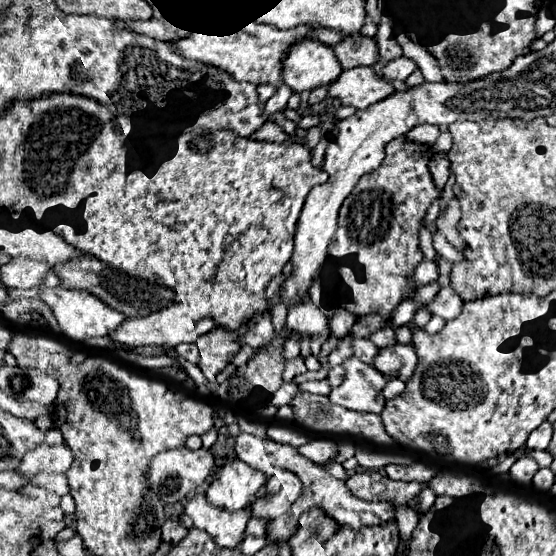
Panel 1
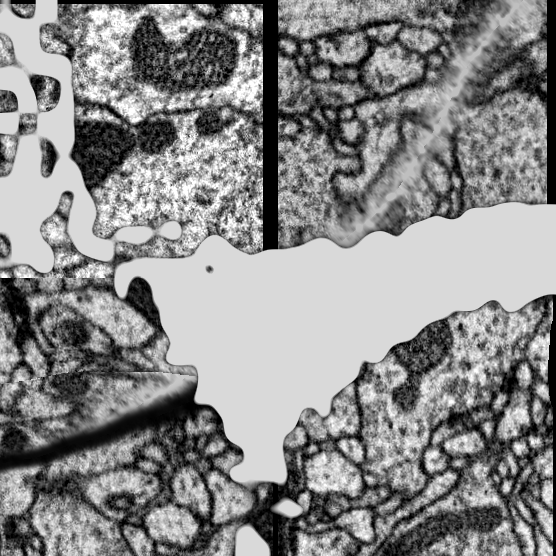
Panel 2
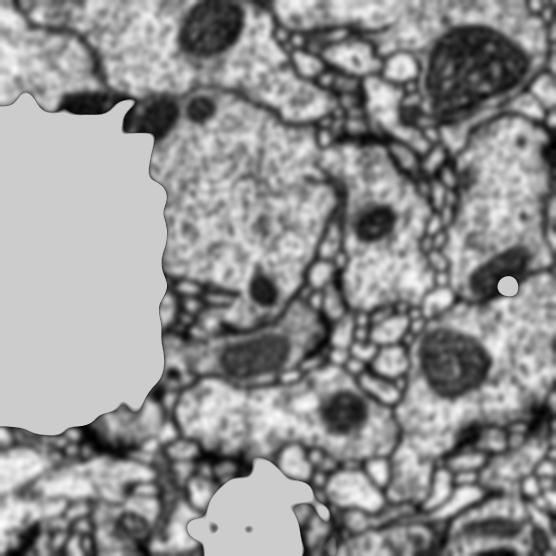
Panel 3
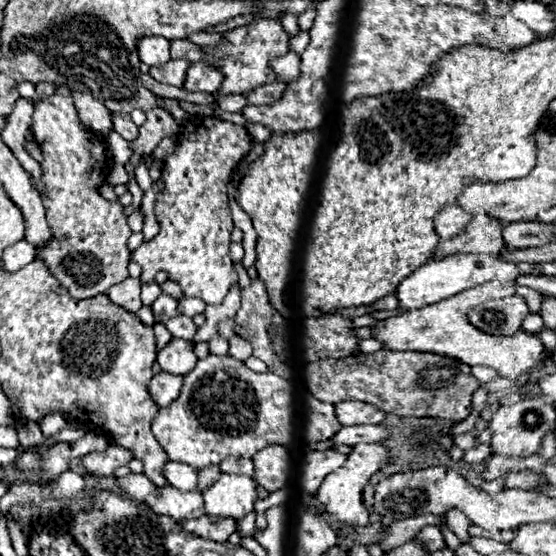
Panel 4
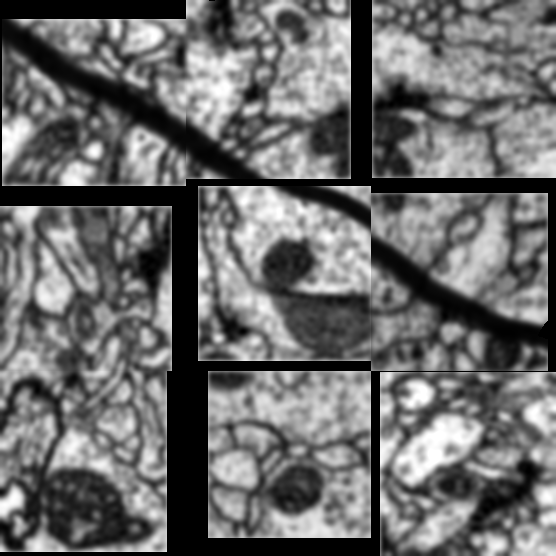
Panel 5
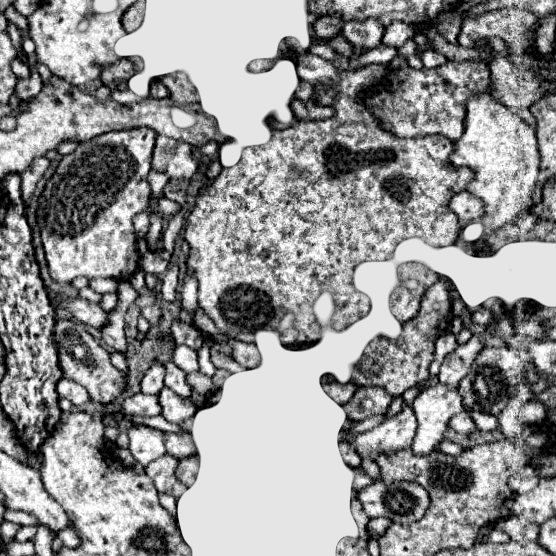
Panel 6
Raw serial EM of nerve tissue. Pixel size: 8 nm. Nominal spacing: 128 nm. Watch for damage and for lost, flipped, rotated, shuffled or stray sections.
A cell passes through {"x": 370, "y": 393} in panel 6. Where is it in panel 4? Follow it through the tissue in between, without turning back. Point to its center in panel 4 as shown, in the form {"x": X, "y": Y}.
{"x": 350, "y": 413}

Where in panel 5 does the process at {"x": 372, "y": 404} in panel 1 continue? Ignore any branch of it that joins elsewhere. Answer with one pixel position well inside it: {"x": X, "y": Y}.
{"x": 123, "y": 394}

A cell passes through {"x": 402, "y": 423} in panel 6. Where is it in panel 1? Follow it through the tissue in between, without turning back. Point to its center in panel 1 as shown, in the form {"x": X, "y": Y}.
{"x": 234, "y": 487}

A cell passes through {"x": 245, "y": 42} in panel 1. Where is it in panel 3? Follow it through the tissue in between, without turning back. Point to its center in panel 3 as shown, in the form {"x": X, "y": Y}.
{"x": 478, "y": 46}

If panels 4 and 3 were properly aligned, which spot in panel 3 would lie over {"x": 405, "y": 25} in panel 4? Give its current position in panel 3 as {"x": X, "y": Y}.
{"x": 130, "y": 29}

